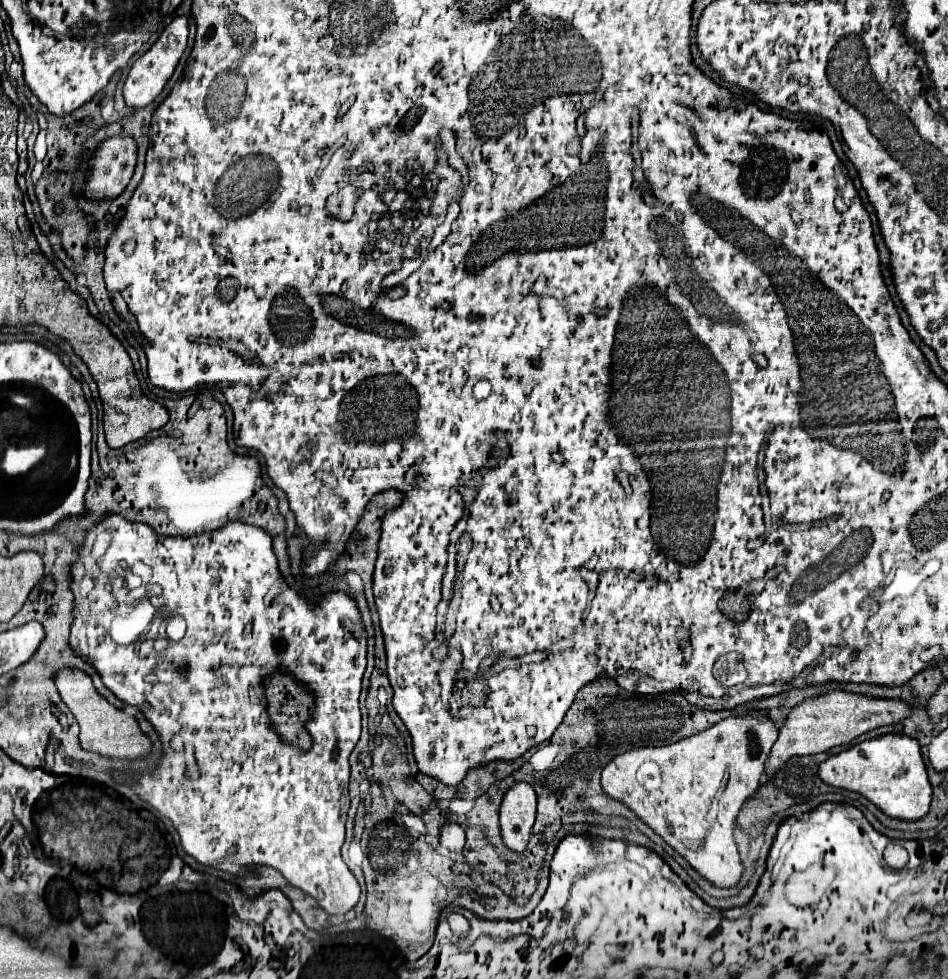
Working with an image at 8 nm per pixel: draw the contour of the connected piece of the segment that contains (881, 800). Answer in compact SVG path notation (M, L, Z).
M887 733L831 755L819 765L819 777L827 785L861 793L895 819L917 821L929 811L931 783L927 779L921 747L917 739L901 733Z

